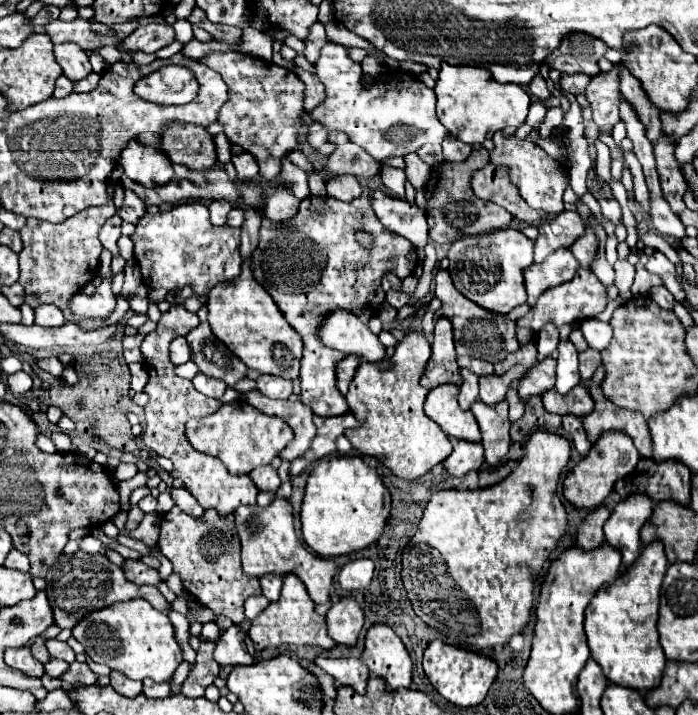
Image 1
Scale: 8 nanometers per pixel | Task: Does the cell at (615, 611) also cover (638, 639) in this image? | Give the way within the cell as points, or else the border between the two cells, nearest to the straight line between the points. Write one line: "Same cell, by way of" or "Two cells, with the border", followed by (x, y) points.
Same cell, by way of (623, 645)

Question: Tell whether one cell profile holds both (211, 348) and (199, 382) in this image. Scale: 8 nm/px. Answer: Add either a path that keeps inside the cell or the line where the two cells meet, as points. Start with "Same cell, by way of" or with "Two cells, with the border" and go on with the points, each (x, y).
Two cells, with the border (200, 372), (208, 375), (208, 377), (223, 381), (227, 387)

